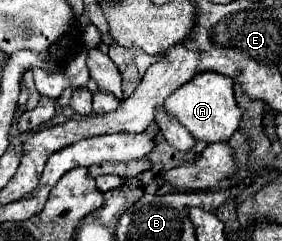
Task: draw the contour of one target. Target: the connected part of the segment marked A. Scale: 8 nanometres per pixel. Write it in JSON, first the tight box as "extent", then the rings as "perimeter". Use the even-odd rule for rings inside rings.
{"extent":[165,72,241,144],"perimeter":[[[201,72],[193,80],[177,88],[173,94],[167,96],[165,112],[171,118],[175,118],[181,126],[185,126],[195,140],[201,140],[207,144],[227,142],[231,134],[237,130],[241,120],[241,110],[235,102],[233,80],[219,72]]]}

